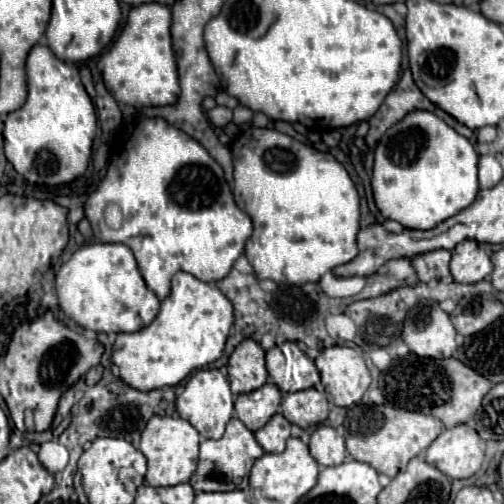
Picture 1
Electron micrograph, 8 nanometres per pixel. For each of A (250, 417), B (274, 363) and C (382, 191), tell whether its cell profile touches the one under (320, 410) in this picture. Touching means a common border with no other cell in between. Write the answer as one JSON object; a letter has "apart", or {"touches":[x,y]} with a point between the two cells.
{"A":{"touches":[280,403]},"B":{"touches":[304,389]},"C":"apart"}

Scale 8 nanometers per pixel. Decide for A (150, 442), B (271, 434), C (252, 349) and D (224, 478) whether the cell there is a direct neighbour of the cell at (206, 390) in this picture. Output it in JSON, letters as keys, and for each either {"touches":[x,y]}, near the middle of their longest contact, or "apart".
{"A":{"touches":[188,422]},"B":"apart","C":{"touches":[229,382]},"D":{"touches":[224,431]}}

